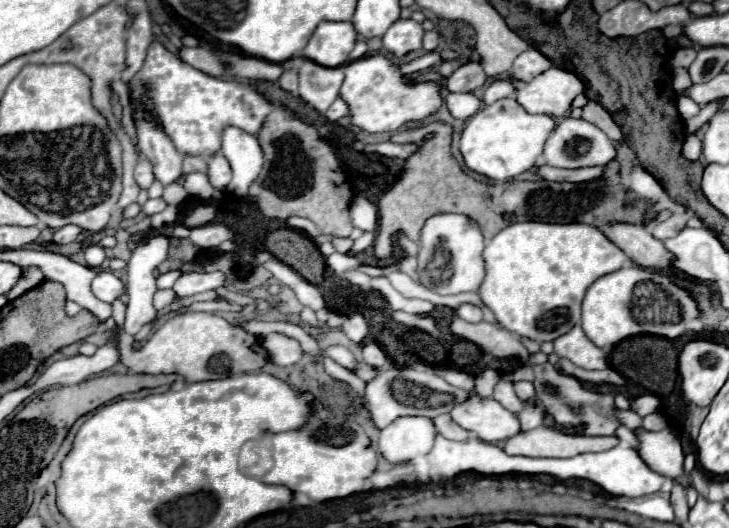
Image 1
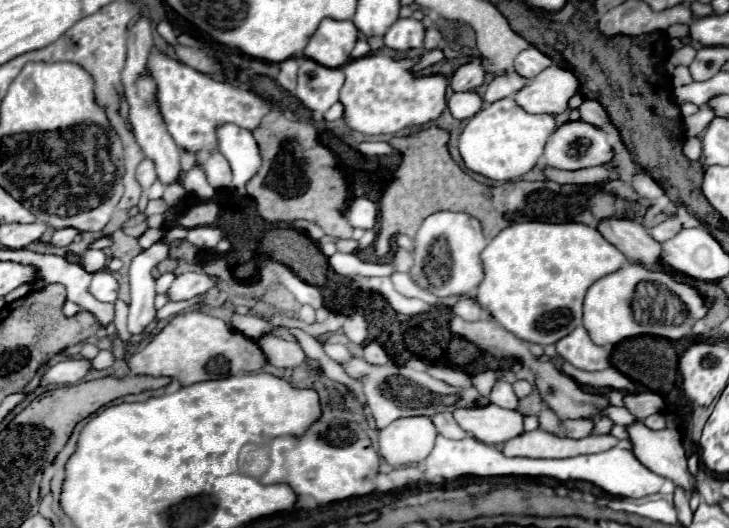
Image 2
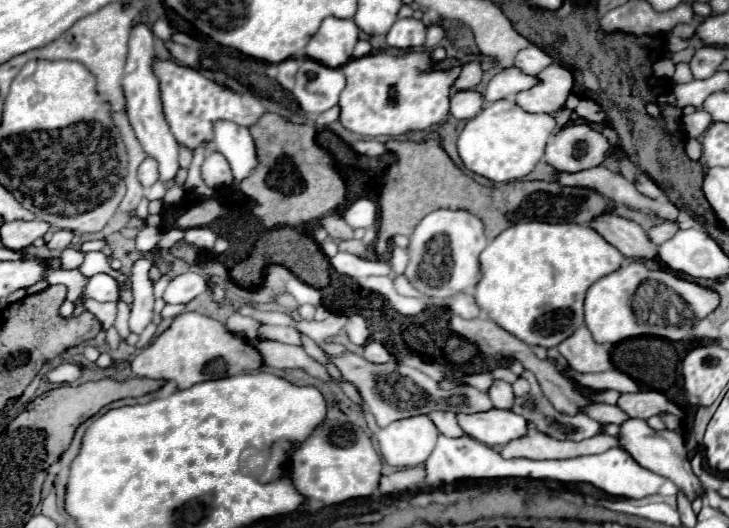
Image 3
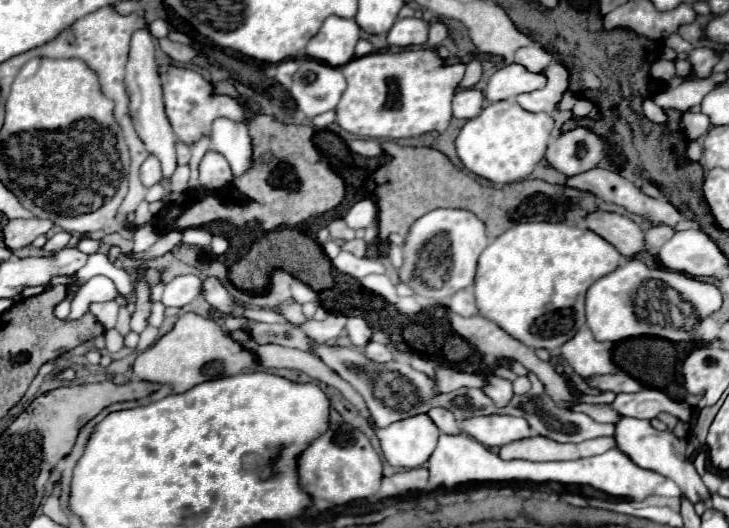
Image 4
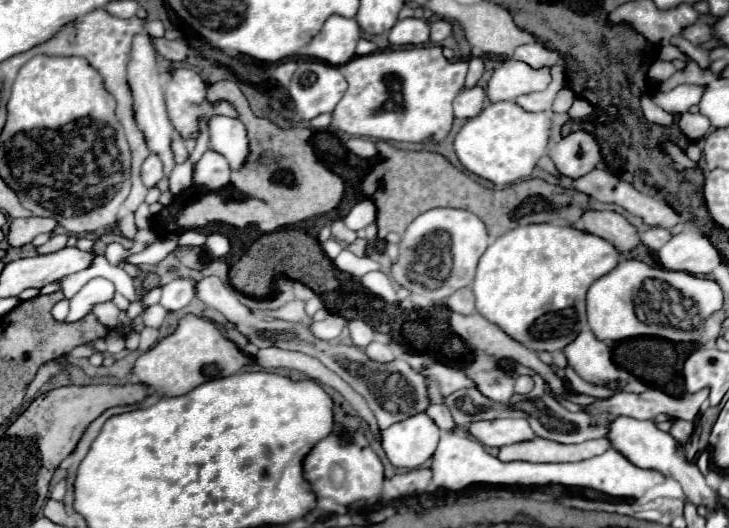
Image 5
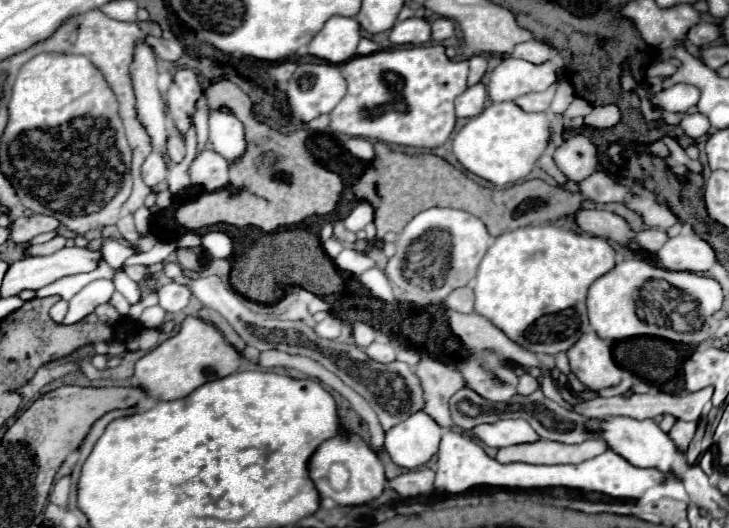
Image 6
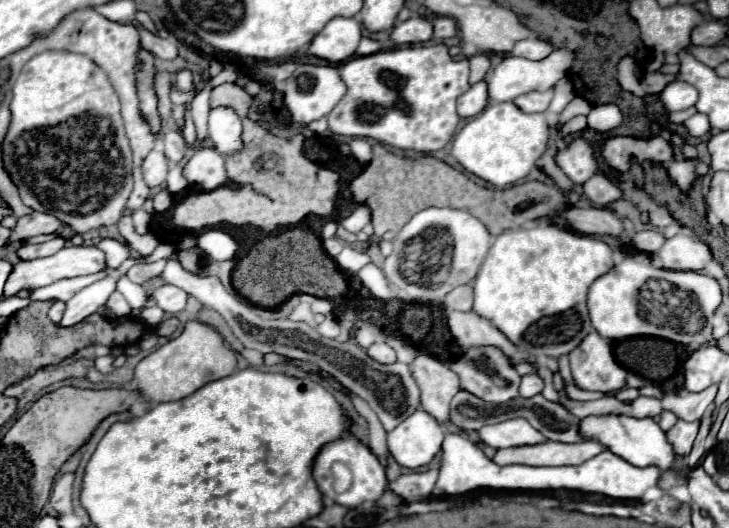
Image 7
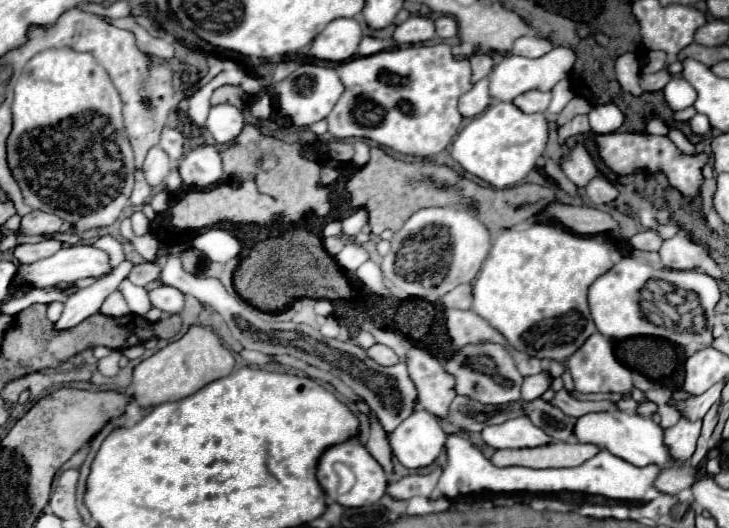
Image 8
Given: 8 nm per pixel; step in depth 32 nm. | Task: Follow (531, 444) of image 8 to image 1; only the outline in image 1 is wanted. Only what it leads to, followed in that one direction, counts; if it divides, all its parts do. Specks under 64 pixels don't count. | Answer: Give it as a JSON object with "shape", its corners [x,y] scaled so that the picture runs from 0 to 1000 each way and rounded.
{"shape":[[[647,750],[636,765],[626,765],[617,777],[617,788],[636,814],[650,818],[664,837],[691,837],[713,818],[713,795],[708,784],[686,769],[675,754]]]}

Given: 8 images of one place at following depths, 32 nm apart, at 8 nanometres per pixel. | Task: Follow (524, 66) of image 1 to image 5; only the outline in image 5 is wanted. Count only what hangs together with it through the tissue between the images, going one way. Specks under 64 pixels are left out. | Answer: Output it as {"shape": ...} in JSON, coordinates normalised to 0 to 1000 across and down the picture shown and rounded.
{"shape":[[[727,80],[727,83],[711,87],[708,98],[705,98],[705,110],[719,114],[722,121],[727,121],[733,129],[741,129],[746,121],[763,121],[765,102],[754,91],[749,91],[746,83],[741,83],[741,80]]]}

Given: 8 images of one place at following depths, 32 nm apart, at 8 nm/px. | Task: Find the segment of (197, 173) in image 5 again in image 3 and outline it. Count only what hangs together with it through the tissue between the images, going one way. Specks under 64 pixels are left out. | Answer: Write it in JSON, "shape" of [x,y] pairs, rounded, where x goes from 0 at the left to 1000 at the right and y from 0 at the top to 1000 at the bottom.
{"shape":[[[285,288],[277,307],[277,341],[283,352],[299,360],[316,352],[321,345],[318,322],[313,318],[313,303],[302,295],[302,288]]]}

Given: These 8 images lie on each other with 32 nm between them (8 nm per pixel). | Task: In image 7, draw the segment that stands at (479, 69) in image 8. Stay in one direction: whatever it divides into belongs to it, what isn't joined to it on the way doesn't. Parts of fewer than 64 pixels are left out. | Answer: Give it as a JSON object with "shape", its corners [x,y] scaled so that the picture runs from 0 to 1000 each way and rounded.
{"shape":[[[656,102],[656,106],[647,106],[645,110],[645,159],[653,159],[658,155],[667,136],[672,133],[672,110],[667,102]]]}

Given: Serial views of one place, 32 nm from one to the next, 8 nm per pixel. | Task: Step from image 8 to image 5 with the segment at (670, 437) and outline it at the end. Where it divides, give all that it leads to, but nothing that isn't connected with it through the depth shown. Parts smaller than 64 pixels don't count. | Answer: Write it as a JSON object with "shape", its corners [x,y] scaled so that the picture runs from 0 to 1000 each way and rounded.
{"shape":[[[927,795],[925,807],[922,807],[922,814],[919,814],[919,822],[922,822],[922,830],[925,830],[933,845],[938,845],[938,841],[947,837],[947,830],[949,830],[949,822],[952,822],[952,799]]]}

